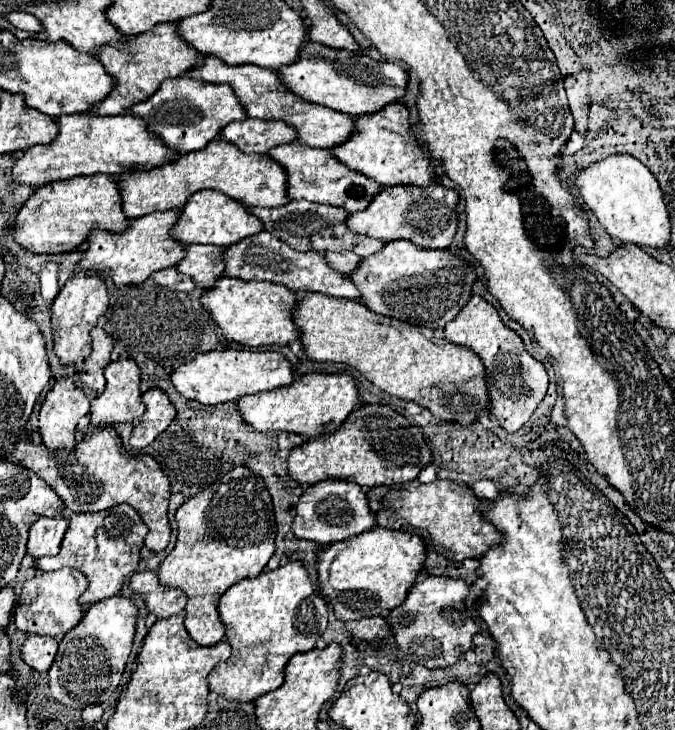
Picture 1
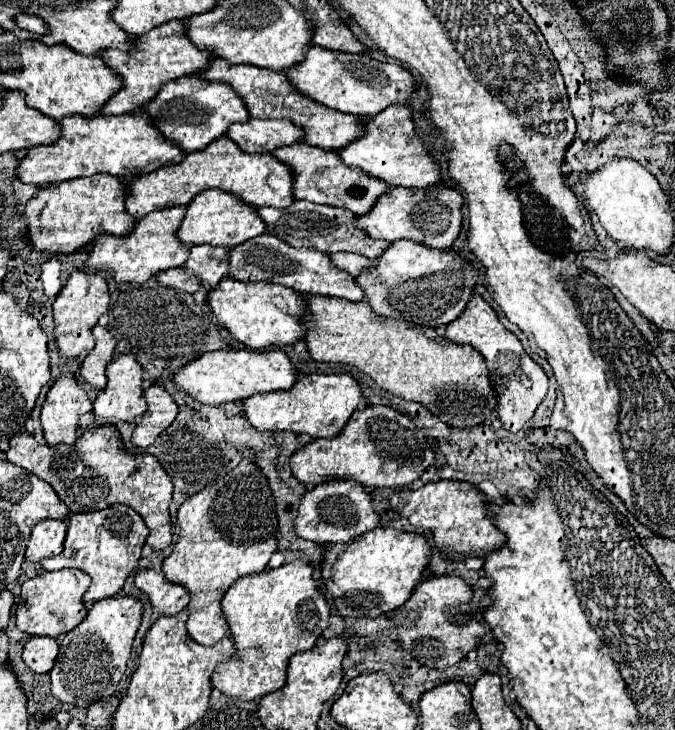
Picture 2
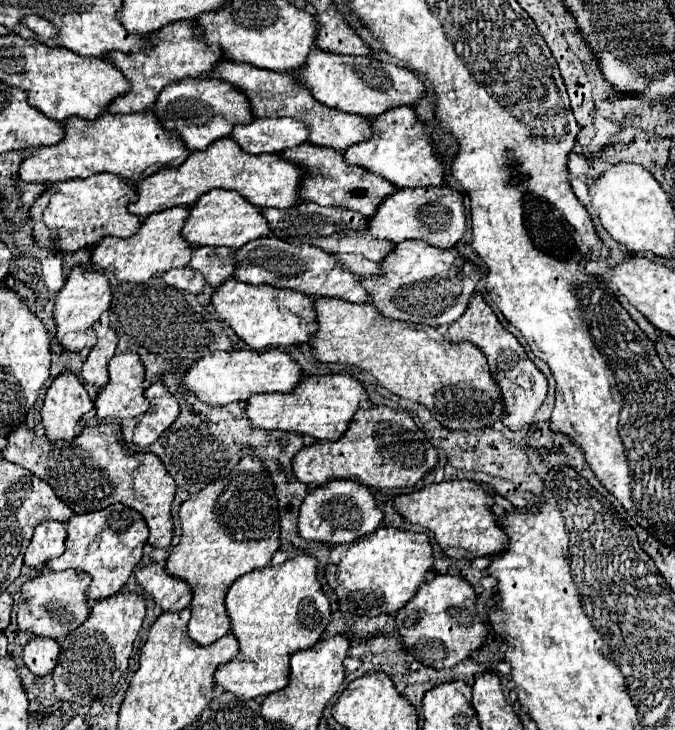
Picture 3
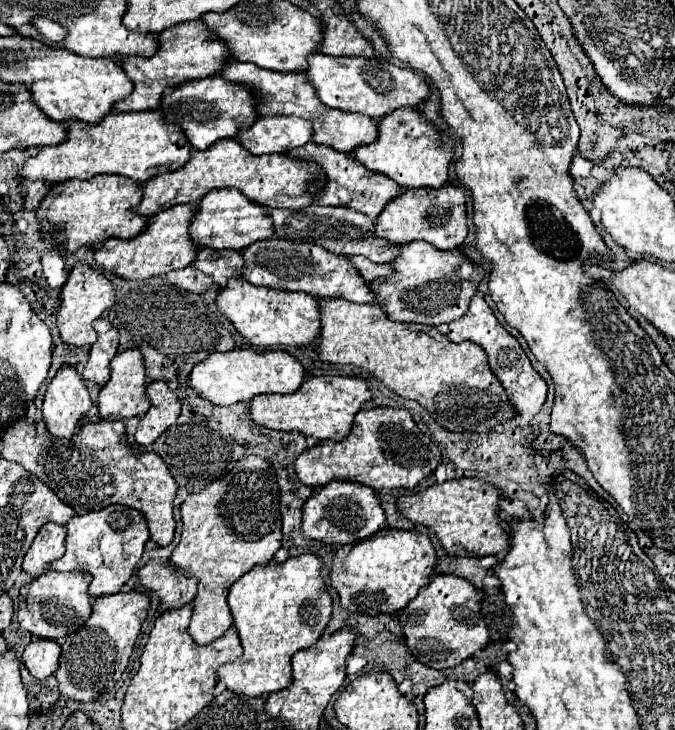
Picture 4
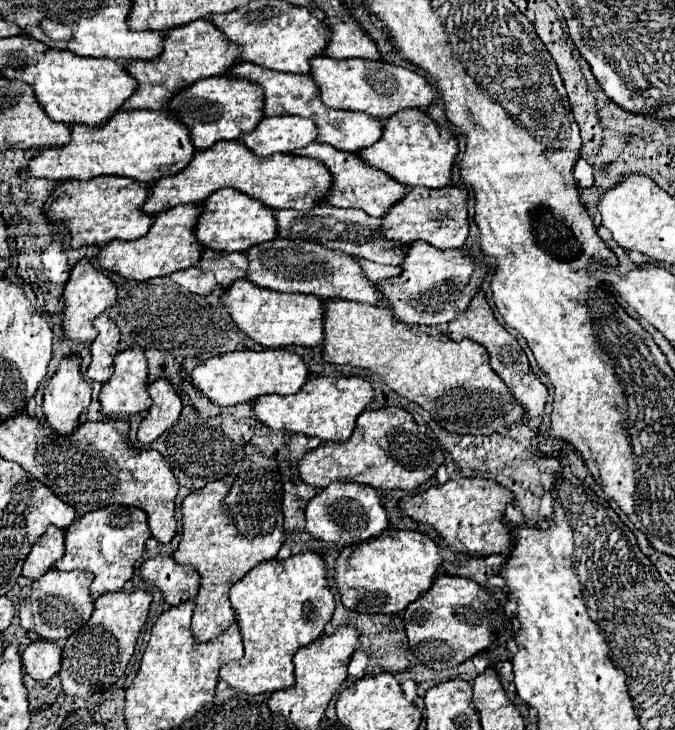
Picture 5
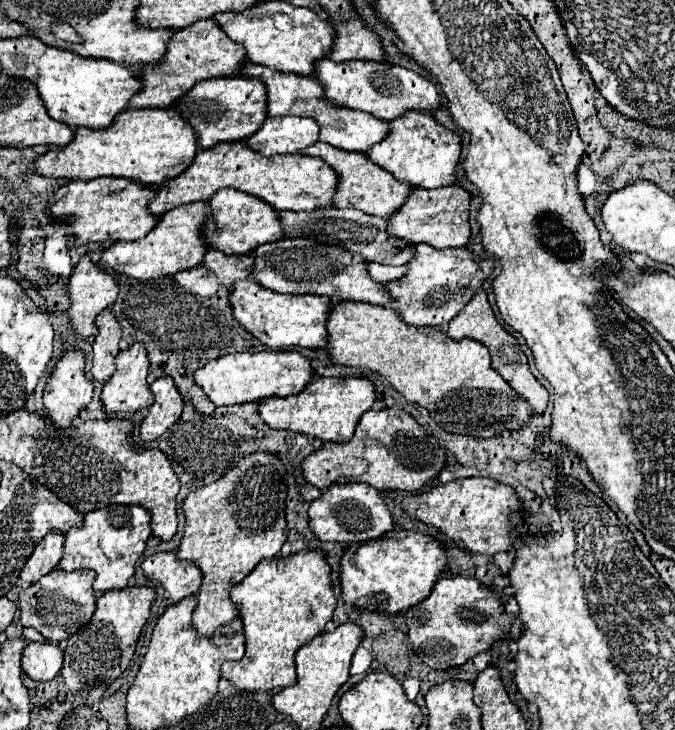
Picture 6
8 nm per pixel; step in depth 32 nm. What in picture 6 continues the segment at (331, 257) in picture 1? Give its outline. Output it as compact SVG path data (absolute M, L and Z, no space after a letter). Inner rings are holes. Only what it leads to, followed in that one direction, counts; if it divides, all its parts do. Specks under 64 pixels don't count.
M368 264L368 272L372 276L372 280L378 282L392 282L392 280L400 280L406 274L406 266L382 266L382 264Z

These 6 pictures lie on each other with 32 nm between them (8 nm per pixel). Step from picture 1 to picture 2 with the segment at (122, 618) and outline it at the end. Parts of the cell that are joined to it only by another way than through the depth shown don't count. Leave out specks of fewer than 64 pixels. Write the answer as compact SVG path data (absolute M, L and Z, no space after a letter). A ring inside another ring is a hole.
M110 596L94 602L86 620L68 632L60 644L58 660L50 672L52 696L60 702L86 708L116 694L116 686L126 670L134 636L142 620L142 602L134 596Z

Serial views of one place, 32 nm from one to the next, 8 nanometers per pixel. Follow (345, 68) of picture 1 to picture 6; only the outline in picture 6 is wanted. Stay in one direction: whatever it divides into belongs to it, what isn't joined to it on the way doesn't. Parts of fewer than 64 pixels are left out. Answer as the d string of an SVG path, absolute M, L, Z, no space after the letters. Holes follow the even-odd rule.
M330 58L318 60L314 66L316 66L316 78L324 86L326 98L332 104L352 108L352 110L362 110L386 122L410 110L434 112L440 108L440 96L438 96L436 86L414 70L408 70L390 62L352 60L352 62L336 64Z

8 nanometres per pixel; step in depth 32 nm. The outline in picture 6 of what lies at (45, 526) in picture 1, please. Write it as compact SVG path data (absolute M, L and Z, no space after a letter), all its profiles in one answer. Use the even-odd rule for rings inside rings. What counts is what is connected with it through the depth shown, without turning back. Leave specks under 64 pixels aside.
M50 532L42 542L38 542L36 550L28 558L24 570L20 572L20 580L24 582L36 582L50 570L58 566L58 562L64 556L64 536L58 532Z

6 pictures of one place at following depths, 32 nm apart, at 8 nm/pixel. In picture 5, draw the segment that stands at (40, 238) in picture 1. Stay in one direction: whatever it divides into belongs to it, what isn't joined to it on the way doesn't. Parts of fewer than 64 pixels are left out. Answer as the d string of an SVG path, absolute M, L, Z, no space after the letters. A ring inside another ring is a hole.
M98 176L88 182L80 180L68 180L62 184L64 194L56 198L54 202L48 200L44 204L44 216L52 224L64 224L70 230L72 236L72 248L80 248L86 244L106 244L110 240L136 240L144 236L154 218L150 218L142 206L148 198L148 186L134 182L130 178L118 178L118 176Z

